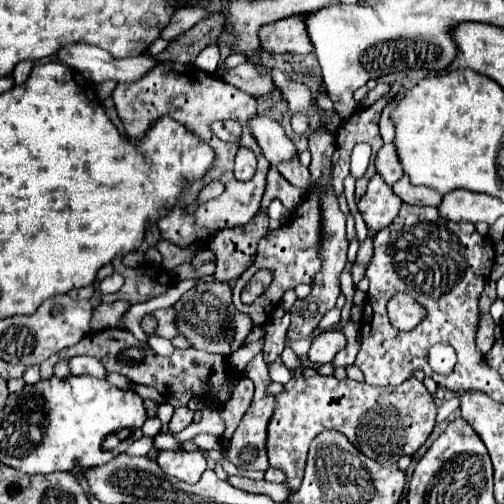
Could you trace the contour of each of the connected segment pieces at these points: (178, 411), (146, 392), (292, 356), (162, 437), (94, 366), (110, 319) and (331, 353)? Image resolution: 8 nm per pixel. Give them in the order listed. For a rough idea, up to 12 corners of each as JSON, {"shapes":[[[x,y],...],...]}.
{"shapes":[[[187,406],[175,408],[169,432],[181,432],[193,422]],[[130,382],[132,388],[144,399],[160,404],[165,397],[150,386]],[[285,348],[281,358],[289,370],[299,370],[303,366],[291,348]],[[167,432],[153,438],[157,450],[179,450],[179,442]],[[91,356],[69,358],[71,376],[105,378],[105,368]],[[127,302],[93,308],[91,330],[115,328]],[[335,328],[319,334],[309,360],[325,364],[345,348],[345,334]]]}

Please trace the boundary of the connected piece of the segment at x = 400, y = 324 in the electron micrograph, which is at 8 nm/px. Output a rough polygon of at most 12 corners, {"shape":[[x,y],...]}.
{"shape":[[395,294],[387,311],[393,327],[413,330],[425,316],[409,294]]}

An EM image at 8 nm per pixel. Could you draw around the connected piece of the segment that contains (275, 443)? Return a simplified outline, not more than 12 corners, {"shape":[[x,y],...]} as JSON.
{"shape":[[297,376],[277,396],[269,464],[301,486],[311,440],[343,432],[393,464],[435,426],[423,382]]}

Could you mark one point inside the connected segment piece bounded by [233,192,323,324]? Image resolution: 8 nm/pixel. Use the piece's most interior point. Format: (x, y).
(291, 254)

